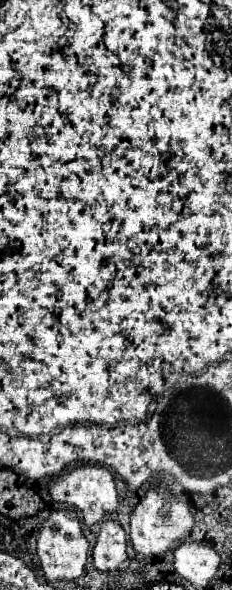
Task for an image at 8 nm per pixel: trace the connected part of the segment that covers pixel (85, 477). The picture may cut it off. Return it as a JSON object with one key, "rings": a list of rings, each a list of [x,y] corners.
{"rings":[[[102,466],[74,468],[68,474],[56,478],[54,482],[50,482],[48,488],[50,488],[50,494],[56,502],[64,502],[68,506],[78,508],[82,512],[84,524],[88,528],[104,522],[108,516],[112,516],[118,510],[118,494],[116,494],[116,486],[114,486],[114,476]]]}

